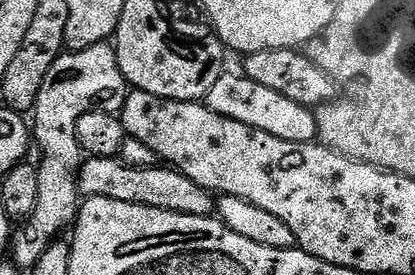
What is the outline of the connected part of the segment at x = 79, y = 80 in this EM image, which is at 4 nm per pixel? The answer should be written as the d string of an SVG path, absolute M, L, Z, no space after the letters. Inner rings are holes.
M100 42L97 46L91 46L85 50L68 50L60 55L58 60L54 60L54 68L50 68L50 72L46 72L46 80L42 80L42 92L38 92L38 100L36 101L36 108L34 111L34 117L36 117L36 126L34 122L34 134L36 130L36 142L40 145L40 150L44 153L44 163L38 166L38 173L36 179L38 180L38 197L36 197L36 213L34 215L34 221L36 221L36 234L40 238L52 238L59 230L67 231L69 227L75 223L76 215L80 213L80 204L82 201L82 195L80 192L80 183L78 181L78 175L82 165L82 151L78 144L78 136L76 135L76 125L78 120L82 116L86 116L86 112L91 110L105 110L108 114L119 115L120 109L126 104L130 93L130 87L126 79L124 79L124 73L122 68L118 68L118 60L116 59L116 51L108 42Z

